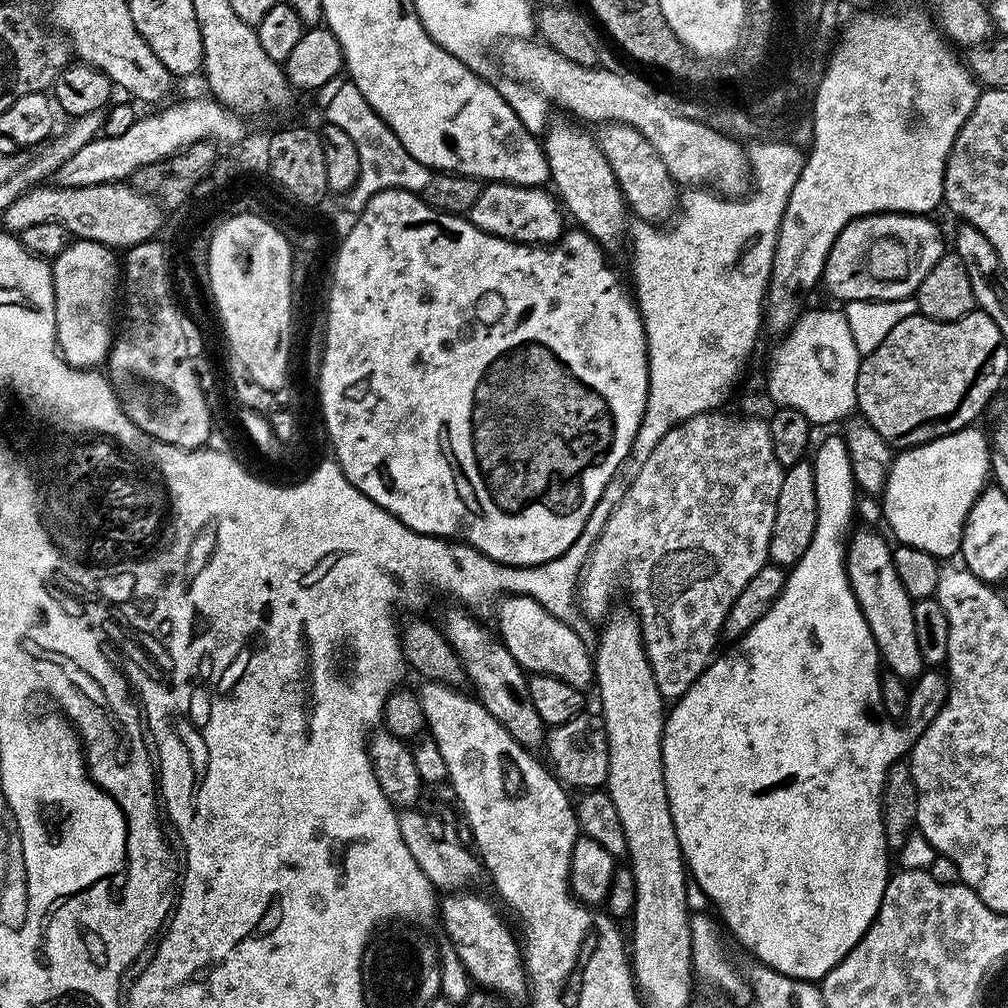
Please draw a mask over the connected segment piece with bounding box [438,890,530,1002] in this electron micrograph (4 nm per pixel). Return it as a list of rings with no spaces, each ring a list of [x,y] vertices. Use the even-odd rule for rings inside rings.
[[[457,890],[445,895],[438,904],[439,919],[444,919],[444,932],[452,943],[451,951],[464,964],[469,977],[481,989],[497,993],[509,1001],[515,1002],[529,995],[528,974],[524,971],[524,958],[518,936],[515,931],[508,929],[508,924],[496,913],[496,908],[484,896],[475,896],[472,890]]]

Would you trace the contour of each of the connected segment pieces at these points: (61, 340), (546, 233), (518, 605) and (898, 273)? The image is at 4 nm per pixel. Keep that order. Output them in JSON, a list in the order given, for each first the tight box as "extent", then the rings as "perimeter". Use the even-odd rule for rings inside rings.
[{"extent":[51,238,122,369],"perimeter":[[[76,238],[55,256],[51,265],[57,349],[73,368],[99,369],[107,361],[114,339],[112,303],[117,303],[118,281],[122,276],[117,253],[105,244]]]},{"extent":[466,183,566,246],"perimeter":[[[485,183],[466,216],[478,230],[503,240],[513,240],[516,244],[551,246],[566,231],[565,213],[557,197],[544,186],[531,188],[521,184]]]},{"extent":[495,594,593,690],"perimeter":[[[523,594],[505,595],[496,606],[495,629],[506,650],[510,650],[514,662],[518,662],[525,673],[562,678],[562,682],[570,682],[570,686],[581,690],[593,687],[593,653],[569,621],[554,618],[554,614],[534,602],[534,598]]]},{"extent":[822,212,946,302],"perimeter":[[[882,212],[871,216],[859,216],[858,219],[849,222],[848,225],[834,238],[834,246],[830,246],[830,252],[826,258],[822,284],[823,287],[828,287],[829,294],[832,295],[834,299],[840,300],[839,302],[847,302],[850,300],[907,300],[915,297],[918,286],[922,282],[922,278],[930,272],[932,267],[934,267],[945,254],[946,248],[944,248],[944,236],[940,233],[939,226],[927,215],[905,214],[902,212]]]}]

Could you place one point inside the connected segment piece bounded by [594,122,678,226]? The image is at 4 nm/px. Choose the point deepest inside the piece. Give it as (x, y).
(649, 191)

